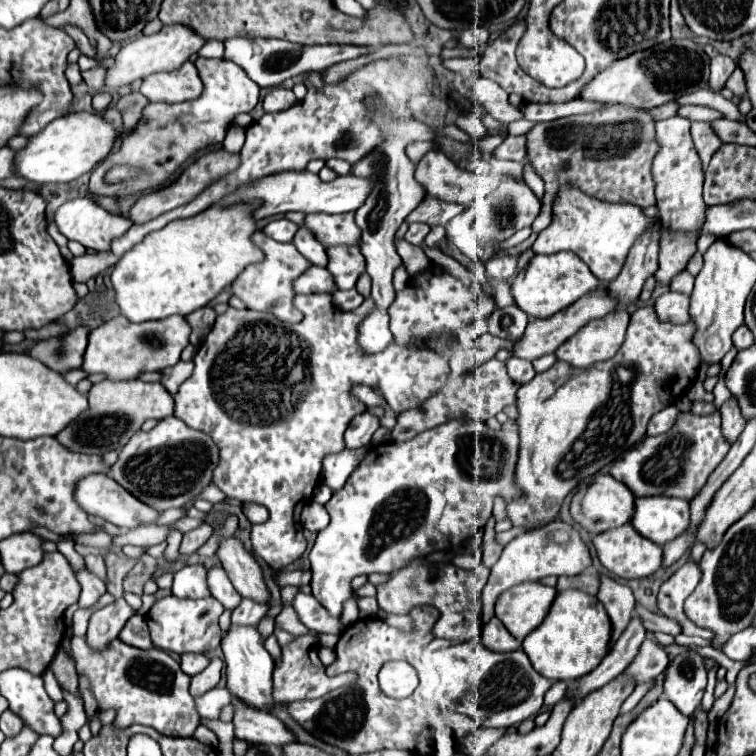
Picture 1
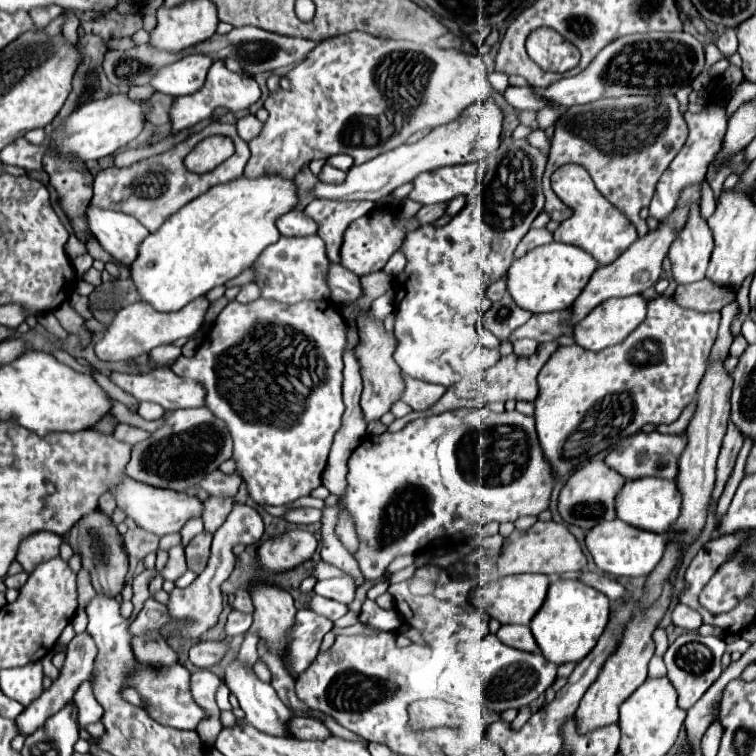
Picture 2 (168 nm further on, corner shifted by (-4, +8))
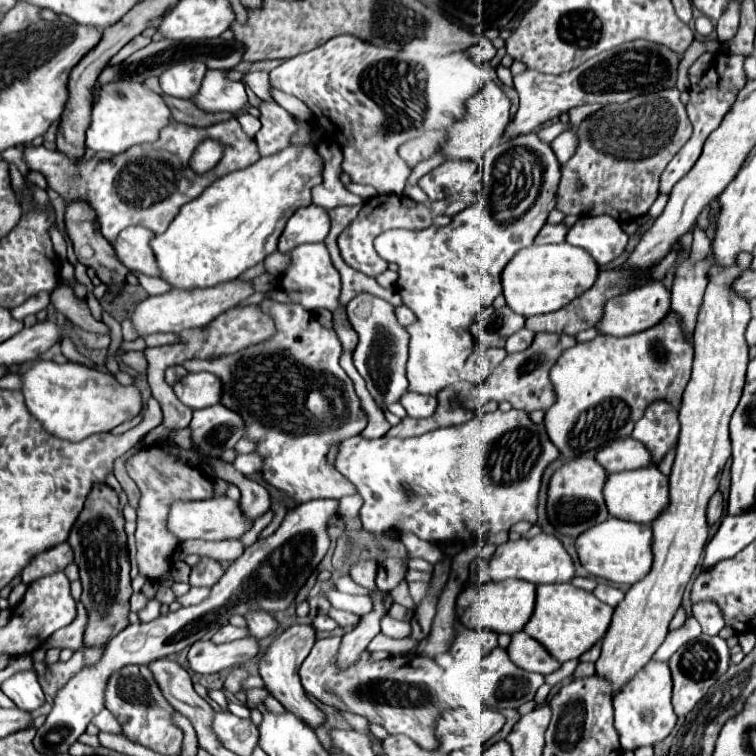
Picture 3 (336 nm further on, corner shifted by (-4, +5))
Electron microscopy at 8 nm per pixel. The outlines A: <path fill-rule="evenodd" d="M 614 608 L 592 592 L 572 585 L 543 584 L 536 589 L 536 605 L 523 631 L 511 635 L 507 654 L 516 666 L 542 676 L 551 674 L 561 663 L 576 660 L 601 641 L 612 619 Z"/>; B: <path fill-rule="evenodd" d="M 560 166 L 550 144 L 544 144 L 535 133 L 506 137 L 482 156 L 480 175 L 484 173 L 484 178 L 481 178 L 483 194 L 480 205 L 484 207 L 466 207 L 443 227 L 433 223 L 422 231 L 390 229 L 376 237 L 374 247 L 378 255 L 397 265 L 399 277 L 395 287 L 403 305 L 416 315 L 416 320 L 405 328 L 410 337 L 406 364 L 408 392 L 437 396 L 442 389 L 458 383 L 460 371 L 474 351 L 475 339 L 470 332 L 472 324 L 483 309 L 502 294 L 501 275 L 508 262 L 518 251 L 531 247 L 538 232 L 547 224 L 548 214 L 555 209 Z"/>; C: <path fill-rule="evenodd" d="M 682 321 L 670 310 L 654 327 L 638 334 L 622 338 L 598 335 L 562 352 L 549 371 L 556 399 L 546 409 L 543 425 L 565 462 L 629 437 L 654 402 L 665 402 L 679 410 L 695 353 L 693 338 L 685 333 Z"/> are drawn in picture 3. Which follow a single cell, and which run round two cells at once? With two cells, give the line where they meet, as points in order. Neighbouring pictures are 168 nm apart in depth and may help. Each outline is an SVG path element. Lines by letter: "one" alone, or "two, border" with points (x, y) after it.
A: two, border (523, 629), (542, 645), (560, 663)
B: one
C: one

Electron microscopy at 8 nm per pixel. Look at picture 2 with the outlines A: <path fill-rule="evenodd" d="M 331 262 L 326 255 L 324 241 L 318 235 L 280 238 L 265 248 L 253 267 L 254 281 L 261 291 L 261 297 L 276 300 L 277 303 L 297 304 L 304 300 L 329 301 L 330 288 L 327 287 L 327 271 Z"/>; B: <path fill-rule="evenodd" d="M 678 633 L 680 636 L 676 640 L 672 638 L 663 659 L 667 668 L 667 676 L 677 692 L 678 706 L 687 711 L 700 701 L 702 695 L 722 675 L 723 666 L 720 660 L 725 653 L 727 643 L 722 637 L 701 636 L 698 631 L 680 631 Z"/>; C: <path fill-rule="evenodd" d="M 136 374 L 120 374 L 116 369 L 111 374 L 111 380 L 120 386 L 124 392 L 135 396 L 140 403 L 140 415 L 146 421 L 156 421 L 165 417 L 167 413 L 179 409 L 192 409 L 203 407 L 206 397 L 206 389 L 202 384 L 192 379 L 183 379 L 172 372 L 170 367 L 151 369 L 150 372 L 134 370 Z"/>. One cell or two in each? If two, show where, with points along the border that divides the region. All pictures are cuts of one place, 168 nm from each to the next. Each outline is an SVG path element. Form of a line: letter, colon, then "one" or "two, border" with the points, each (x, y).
A: one
B: one
C: two, border (140, 404), (144, 400), (155, 402), (166, 413)

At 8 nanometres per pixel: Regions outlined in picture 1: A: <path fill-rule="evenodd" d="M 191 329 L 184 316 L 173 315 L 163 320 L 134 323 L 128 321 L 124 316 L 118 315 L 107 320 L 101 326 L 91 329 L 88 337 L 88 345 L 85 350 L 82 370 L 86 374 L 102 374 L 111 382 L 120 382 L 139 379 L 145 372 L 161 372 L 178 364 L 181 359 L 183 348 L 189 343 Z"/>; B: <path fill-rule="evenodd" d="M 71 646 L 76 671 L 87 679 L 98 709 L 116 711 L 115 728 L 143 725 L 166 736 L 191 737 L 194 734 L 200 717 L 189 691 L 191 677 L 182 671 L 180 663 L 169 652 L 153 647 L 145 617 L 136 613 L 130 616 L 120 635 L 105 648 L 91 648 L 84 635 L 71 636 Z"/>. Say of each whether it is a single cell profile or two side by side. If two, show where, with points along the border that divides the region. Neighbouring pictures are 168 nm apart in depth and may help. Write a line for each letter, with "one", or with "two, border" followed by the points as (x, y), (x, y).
A: one
B: two, border (117, 637), (135, 647), (152, 647)

